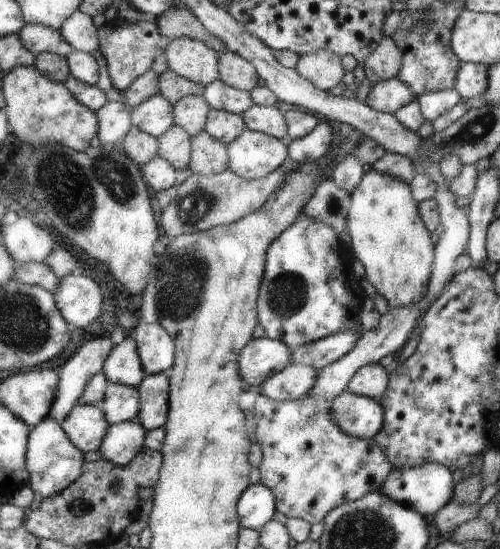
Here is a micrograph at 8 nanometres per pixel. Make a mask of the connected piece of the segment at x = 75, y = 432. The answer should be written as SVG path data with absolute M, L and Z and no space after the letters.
M90 404L76 405L60 424L72 443L86 453L101 449L110 426L101 408Z

